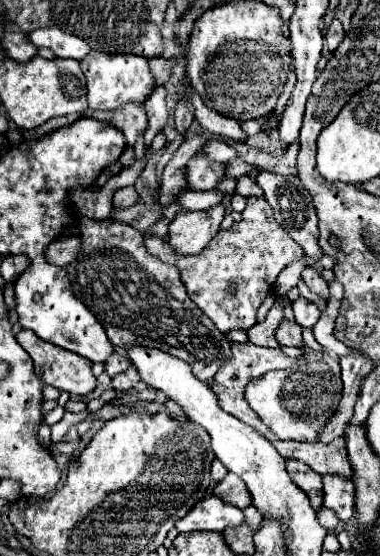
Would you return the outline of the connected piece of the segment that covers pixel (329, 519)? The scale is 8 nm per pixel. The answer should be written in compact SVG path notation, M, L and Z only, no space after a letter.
M321 506L319 510L315 510L317 512L317 518L319 518L319 522L321 522L321 526L325 528L325 530L335 530L335 526L339 524L339 518L337 518L337 514L333 514L333 510L329 510L327 506Z

